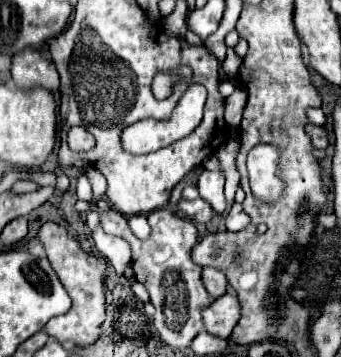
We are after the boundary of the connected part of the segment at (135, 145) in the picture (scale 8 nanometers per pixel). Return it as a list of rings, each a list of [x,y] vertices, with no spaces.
[[[189,85],[187,93],[177,103],[177,109],[173,111],[171,119],[167,119],[167,121],[147,119],[147,121],[139,121],[139,123],[133,123],[133,125],[125,127],[123,133],[121,133],[123,151],[127,151],[131,155],[147,155],[147,153],[153,153],[153,151],[157,151],[161,147],[171,145],[173,141],[179,141],[179,139],[187,137],[201,123],[203,107],[205,107],[205,89],[203,89],[203,85]]]

